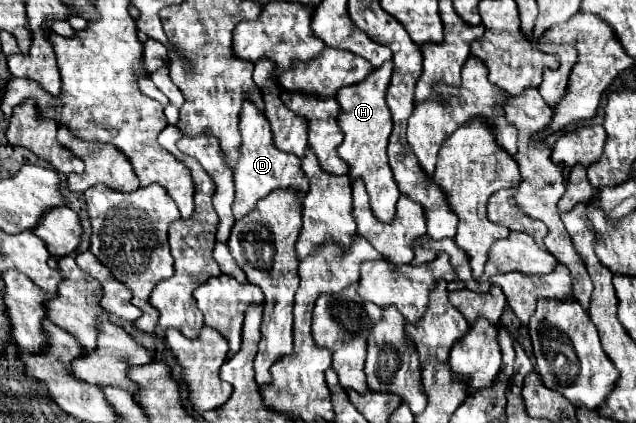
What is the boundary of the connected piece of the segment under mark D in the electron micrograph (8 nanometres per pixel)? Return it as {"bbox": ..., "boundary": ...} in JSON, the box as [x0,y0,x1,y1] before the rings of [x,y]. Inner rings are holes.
{"bbox":[233,103,309,219],"boundary":[[[243,103],[243,115],[239,123],[241,131],[241,145],[239,145],[239,163],[233,171],[235,179],[235,203],[233,203],[233,215],[235,219],[241,219],[247,215],[255,203],[263,197],[267,197],[275,189],[297,189],[301,195],[307,195],[309,191],[309,179],[303,175],[301,159],[297,155],[279,151],[275,143],[271,143],[271,125],[267,123],[267,117],[263,111],[255,109],[253,103]]]}

